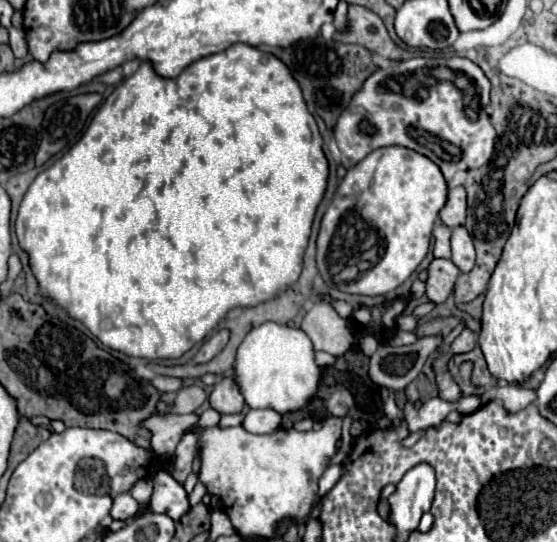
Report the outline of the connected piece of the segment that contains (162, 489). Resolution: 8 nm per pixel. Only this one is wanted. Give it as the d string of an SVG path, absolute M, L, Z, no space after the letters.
M164 464L152 476L152 482L154 482L152 498L146 508L140 506L134 518L140 518L144 512L154 512L154 514L166 514L172 520L180 520L190 510L184 488L170 476L168 470L164 470Z

